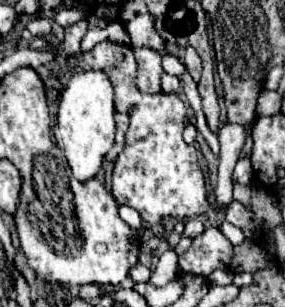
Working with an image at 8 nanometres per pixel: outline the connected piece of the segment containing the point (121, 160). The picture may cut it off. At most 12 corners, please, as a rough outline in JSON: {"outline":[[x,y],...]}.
{"outline":[[133,47],[77,57],[127,109],[113,197],[143,221],[209,211],[179,95],[135,85]]}

